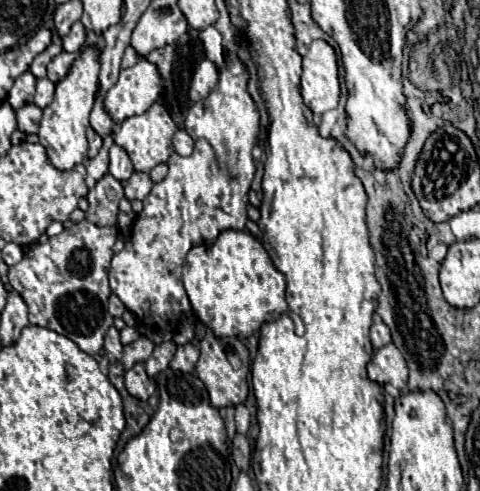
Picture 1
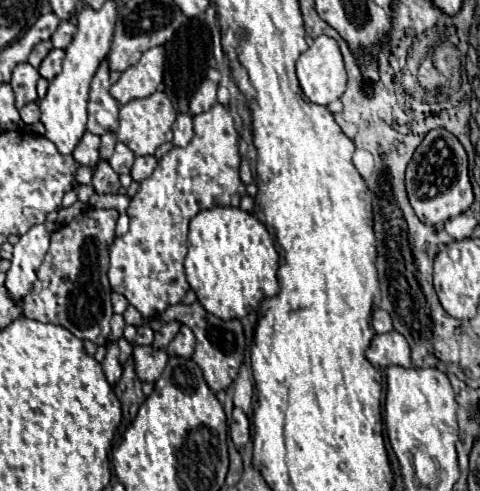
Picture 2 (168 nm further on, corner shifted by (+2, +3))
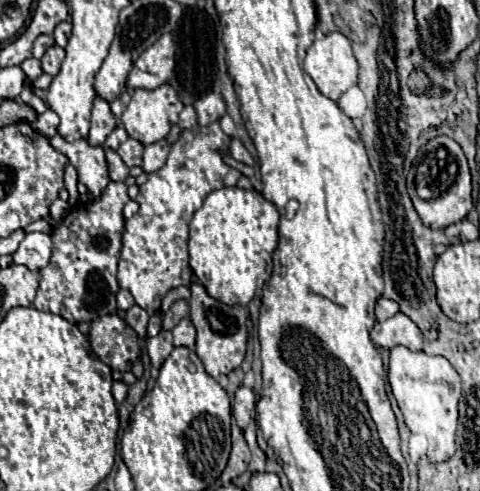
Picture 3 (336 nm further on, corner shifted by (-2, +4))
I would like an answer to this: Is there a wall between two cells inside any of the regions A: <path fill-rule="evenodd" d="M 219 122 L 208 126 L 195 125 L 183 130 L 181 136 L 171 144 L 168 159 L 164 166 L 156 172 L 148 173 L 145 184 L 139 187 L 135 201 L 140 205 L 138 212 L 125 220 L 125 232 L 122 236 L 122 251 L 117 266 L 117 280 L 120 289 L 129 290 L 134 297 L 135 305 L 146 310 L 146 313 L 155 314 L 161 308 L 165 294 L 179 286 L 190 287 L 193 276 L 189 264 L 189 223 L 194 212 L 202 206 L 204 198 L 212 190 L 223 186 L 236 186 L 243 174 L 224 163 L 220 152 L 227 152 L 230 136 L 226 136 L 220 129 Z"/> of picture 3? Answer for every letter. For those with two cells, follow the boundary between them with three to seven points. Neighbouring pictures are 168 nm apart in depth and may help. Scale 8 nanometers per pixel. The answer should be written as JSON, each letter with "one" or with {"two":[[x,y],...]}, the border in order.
{"A":"one"}

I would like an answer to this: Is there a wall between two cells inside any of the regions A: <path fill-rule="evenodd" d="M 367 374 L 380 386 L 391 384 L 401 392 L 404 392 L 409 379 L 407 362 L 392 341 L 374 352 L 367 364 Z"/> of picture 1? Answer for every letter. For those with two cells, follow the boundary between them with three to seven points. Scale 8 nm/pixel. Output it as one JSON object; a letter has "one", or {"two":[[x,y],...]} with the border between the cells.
{"A":"one"}

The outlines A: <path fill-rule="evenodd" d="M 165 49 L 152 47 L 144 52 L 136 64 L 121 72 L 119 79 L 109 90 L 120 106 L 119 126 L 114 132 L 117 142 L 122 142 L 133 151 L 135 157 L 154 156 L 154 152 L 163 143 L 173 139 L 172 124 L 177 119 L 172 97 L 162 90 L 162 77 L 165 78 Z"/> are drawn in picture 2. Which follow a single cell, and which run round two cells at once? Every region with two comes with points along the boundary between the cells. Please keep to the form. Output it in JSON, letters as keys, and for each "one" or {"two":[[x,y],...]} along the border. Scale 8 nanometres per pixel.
{"A":{"two":[[161,89],[143,98],[134,98],[120,106]]}}

